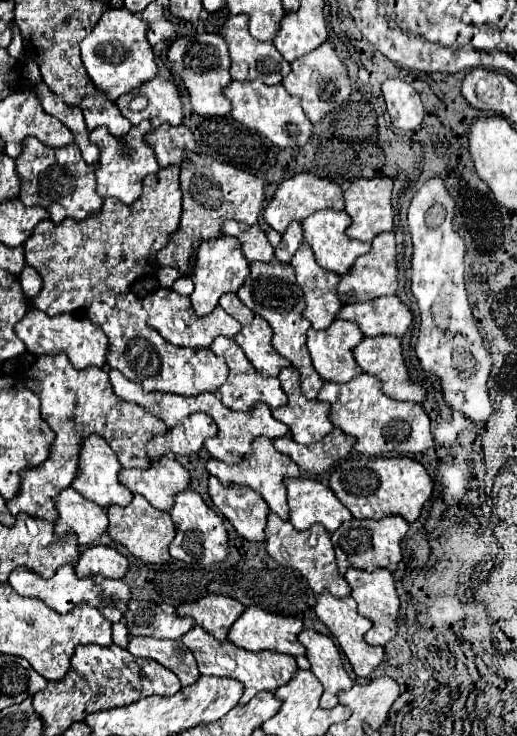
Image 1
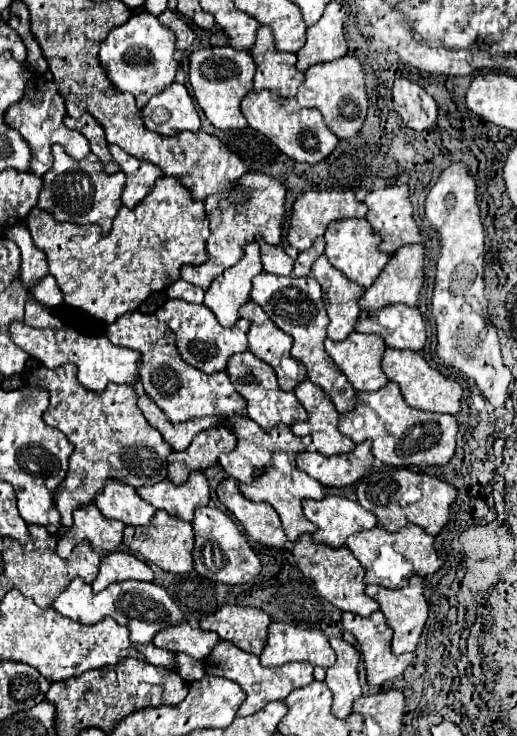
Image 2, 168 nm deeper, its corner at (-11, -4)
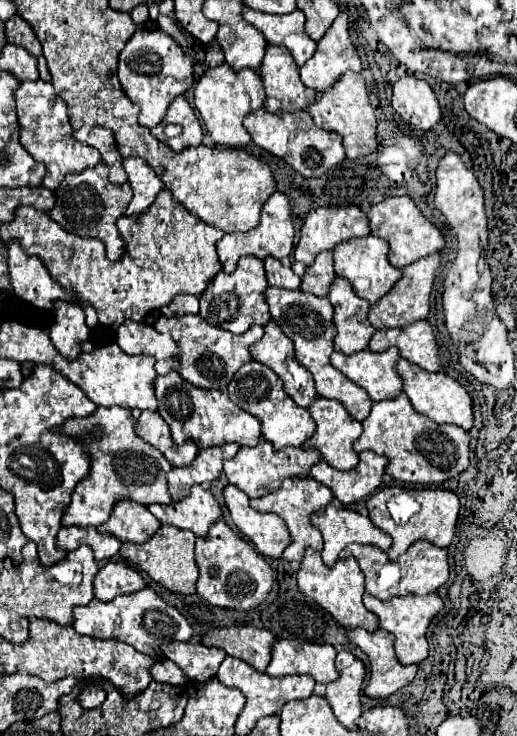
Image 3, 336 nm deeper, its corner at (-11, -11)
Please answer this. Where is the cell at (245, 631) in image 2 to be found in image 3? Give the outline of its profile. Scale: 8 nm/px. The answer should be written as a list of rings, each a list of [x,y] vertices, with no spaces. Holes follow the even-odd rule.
[[[232,625],[232,627],[214,627],[204,637],[206,647],[220,647],[230,657],[238,657],[250,663],[256,671],[266,671],[270,663],[270,647],[276,637],[254,625]]]

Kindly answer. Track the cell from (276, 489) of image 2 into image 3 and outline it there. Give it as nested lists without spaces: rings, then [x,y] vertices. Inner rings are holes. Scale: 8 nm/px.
[[[296,475],[296,479],[292,479],[292,477],[284,479],[282,485],[276,491],[272,491],[272,493],[268,493],[264,497],[250,499],[250,507],[260,511],[260,513],[276,513],[278,517],[282,517],[282,521],[286,523],[286,527],[290,531],[290,539],[292,539],[290,545],[286,547],[286,551],[282,553],[282,557],[286,561],[302,561],[302,555],[304,555],[306,547],[322,551],[322,535],[310,523],[310,515],[314,511],[318,511],[320,507],[328,505],[332,499],[334,499],[334,495],[332,495],[332,491],[328,487],[316,483],[312,477],[298,477]]]

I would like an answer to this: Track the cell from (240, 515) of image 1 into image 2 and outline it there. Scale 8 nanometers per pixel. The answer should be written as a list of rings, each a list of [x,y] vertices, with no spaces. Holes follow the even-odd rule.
[[[234,478],[222,480],[216,488],[216,494],[218,500],[238,518],[250,538],[272,548],[282,548],[286,544],[286,534],[276,510],[270,504],[250,502],[244,498]]]

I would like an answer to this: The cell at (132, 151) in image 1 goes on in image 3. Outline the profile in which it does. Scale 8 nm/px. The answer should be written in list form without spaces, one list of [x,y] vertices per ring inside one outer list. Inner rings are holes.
[[[128,157],[122,161],[126,173],[128,173],[128,183],[132,185],[134,197],[126,209],[126,215],[136,215],[148,209],[148,205],[156,199],[158,191],[164,189],[164,183],[156,177],[156,173],[138,157]]]

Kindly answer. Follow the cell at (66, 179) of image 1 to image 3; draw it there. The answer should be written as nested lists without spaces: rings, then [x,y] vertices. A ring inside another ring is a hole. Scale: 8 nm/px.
[[[98,163],[92,169],[86,169],[84,173],[72,173],[64,179],[64,183],[54,191],[56,205],[48,211],[48,215],[66,231],[80,235],[80,237],[96,237],[106,245],[106,257],[110,261],[116,261],[124,253],[124,241],[116,229],[118,217],[124,215],[124,209],[128,207],[132,199],[132,187],[130,183],[114,185],[108,181],[108,167],[104,163]]]

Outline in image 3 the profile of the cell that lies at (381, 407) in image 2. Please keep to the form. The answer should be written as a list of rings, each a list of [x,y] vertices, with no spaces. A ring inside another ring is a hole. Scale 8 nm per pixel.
[[[400,393],[396,399],[376,401],[372,403],[370,415],[362,421],[362,435],[356,439],[354,449],[360,451],[374,451],[388,459],[386,473],[392,475],[396,481],[408,485],[432,485],[448,481],[460,475],[470,459],[468,459],[468,445],[470,437],[462,427],[456,425],[438,425],[426,415],[420,415],[410,405],[406,393]]]

